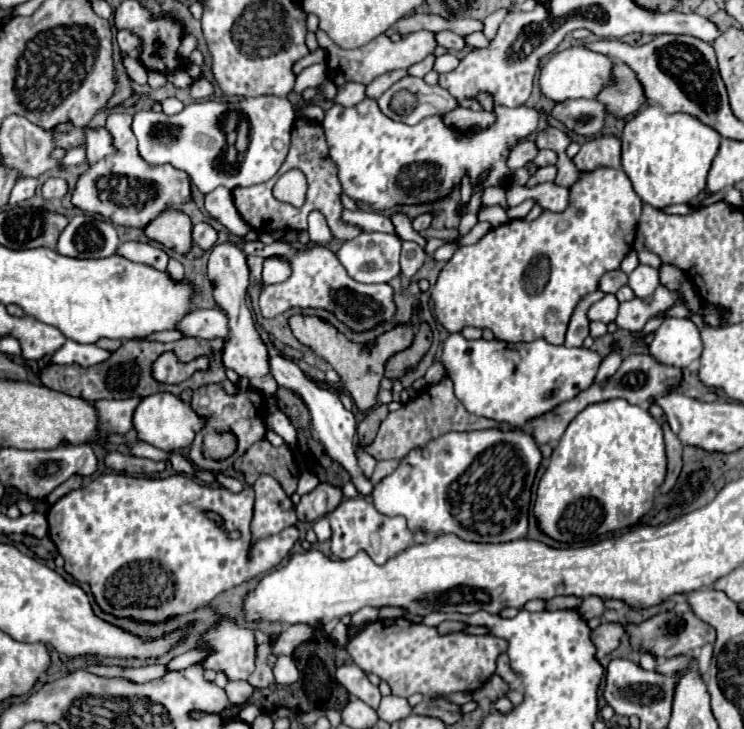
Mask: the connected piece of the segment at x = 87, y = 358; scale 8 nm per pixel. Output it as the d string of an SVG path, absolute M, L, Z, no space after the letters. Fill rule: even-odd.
M66 340L62 348L52 354L54 364L80 364L84 368L104 362L110 356L108 350L98 348L96 344L76 344L74 340Z

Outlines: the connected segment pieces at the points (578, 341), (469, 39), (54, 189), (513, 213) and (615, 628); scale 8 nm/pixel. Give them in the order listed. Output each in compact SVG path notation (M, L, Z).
M592 292L588 296L584 296L580 300L580 304L576 306L572 318L570 318L570 324L568 324L568 332L566 332L566 346L582 346L584 338L588 336L588 308L598 302L604 294L602 292Z
M470 32L468 36L464 36L464 42L466 42L466 48L482 48L484 44L488 44L488 38L482 34L482 32Z
M48 178L44 184L42 184L42 196L46 200L58 200L62 198L64 194L68 192L68 184L64 178Z
M526 200L526 202L522 202L520 206L510 208L510 210L508 210L508 218L524 218L524 216L530 212L532 206L536 206L536 202L534 202L534 200Z
M606 622L606 624L600 624L598 628L592 630L590 638L594 642L594 648L596 648L596 658L602 660L604 656L608 656L620 642L624 630L620 624L612 624L612 622Z

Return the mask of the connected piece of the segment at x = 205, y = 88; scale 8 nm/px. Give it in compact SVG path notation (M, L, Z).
M198 80L192 88L190 88L190 96L194 100L204 100L204 98L210 98L214 96L214 84L210 80Z

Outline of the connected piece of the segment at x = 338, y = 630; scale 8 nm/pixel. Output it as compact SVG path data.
M339 621L331 634L331 639L336 645L346 647L348 640L347 633L348 627L345 626L341 621Z

